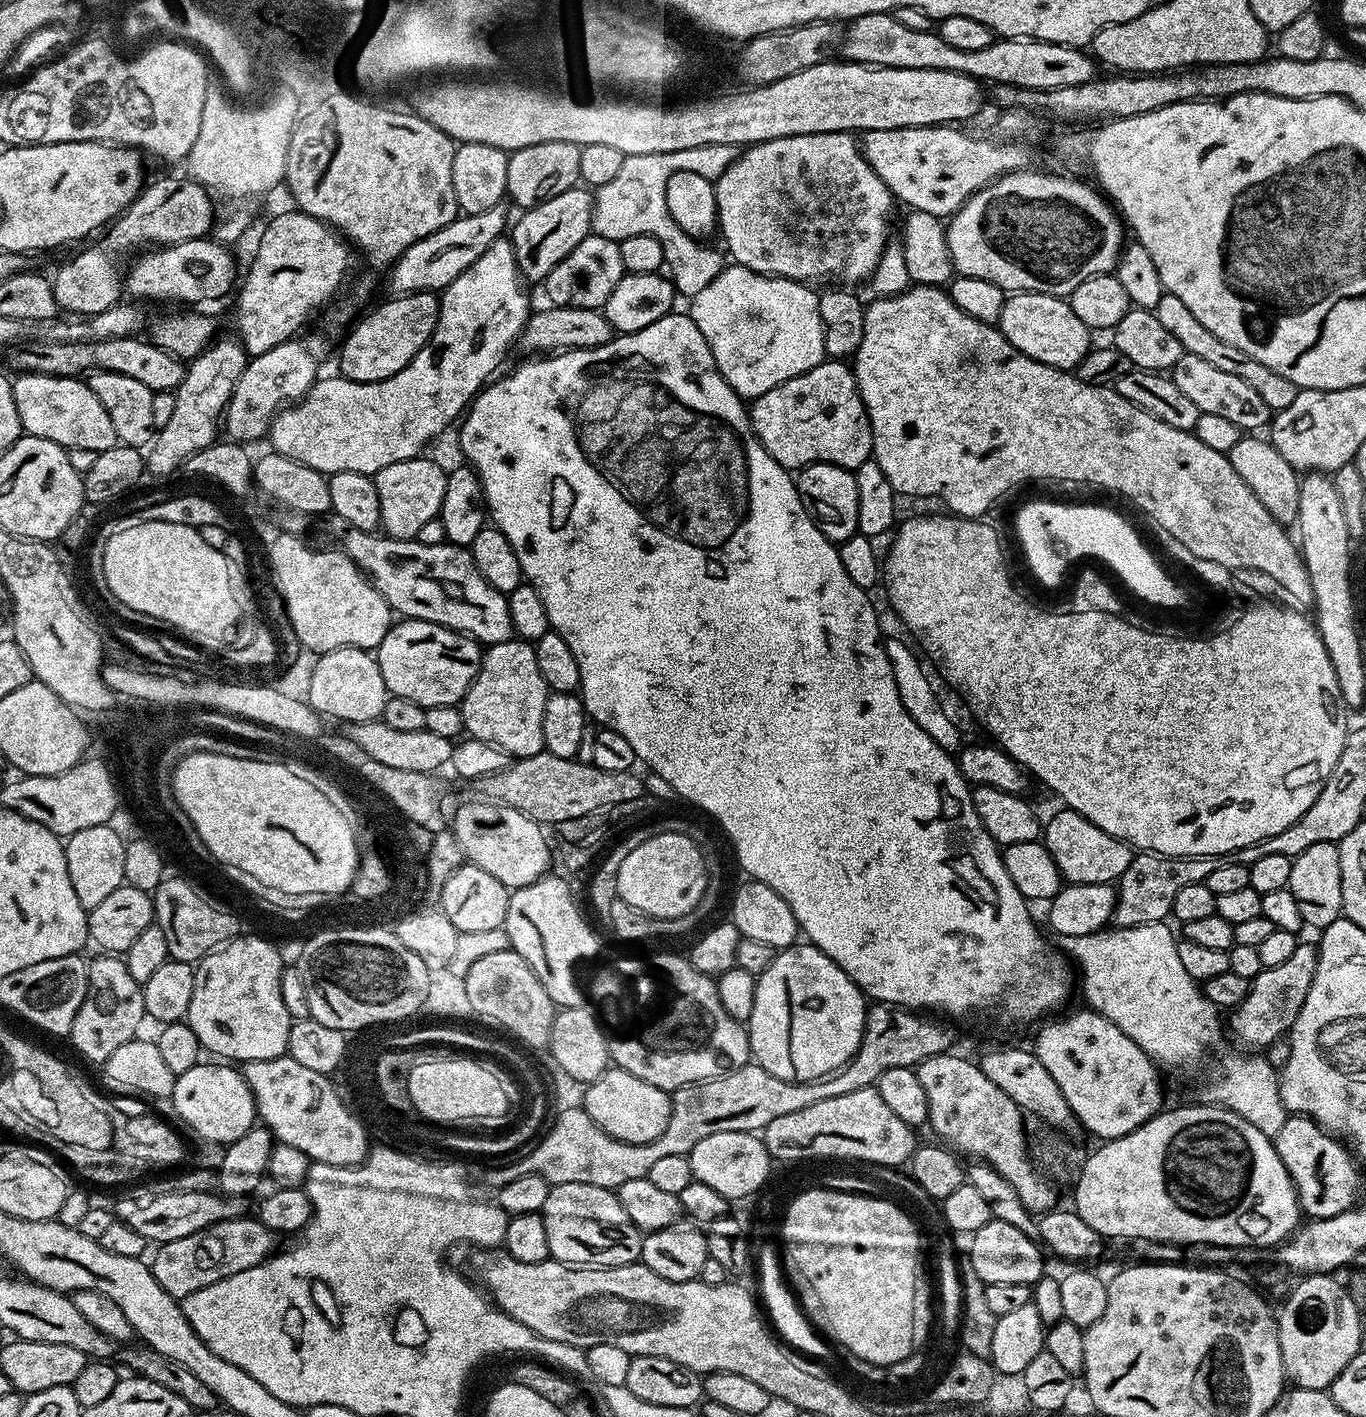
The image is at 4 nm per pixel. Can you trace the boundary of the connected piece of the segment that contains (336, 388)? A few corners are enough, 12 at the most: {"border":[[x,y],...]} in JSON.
{"border":[[512,241],[448,288],[398,374],[317,379],[268,429],[325,474],[415,460],[530,315]]}

